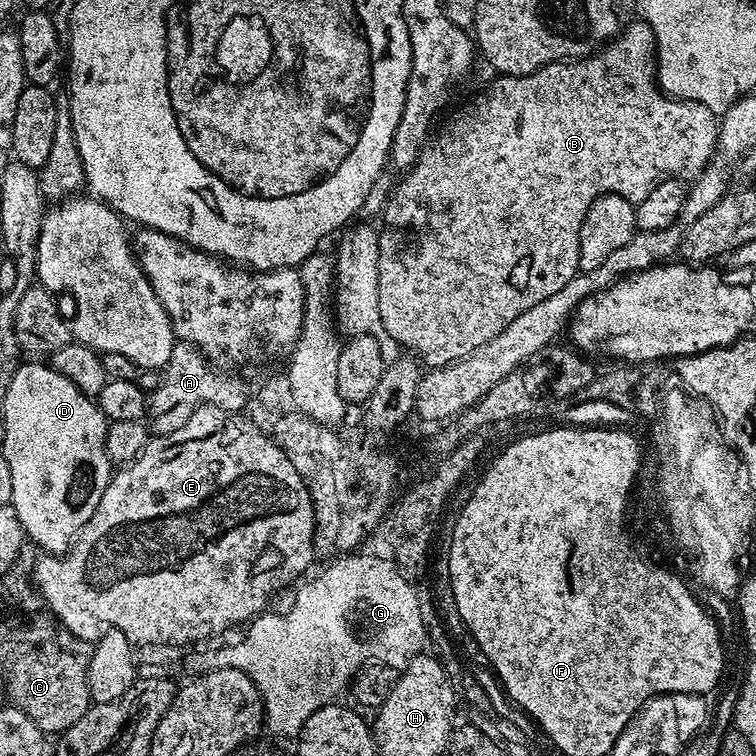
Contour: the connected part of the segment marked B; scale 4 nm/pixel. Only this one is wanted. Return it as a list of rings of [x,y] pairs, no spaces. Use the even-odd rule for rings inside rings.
[[[636,18],[632,25],[625,27],[615,38],[608,41],[607,45],[590,56],[584,57],[583,60],[574,60],[571,62],[557,62],[555,64],[547,64],[538,70],[534,70],[525,76],[506,76],[497,75],[491,83],[487,85],[488,93],[480,96],[477,100],[469,102],[465,108],[460,108],[438,131],[425,143],[420,150],[420,157],[416,159],[415,164],[403,173],[404,176],[400,180],[400,185],[391,189],[387,204],[384,205],[382,213],[382,221],[384,220],[385,228],[380,232],[380,253],[378,254],[378,310],[382,314],[382,326],[386,326],[386,334],[390,334],[390,338],[394,338],[401,349],[407,350],[409,353],[415,354],[421,365],[427,366],[429,369],[441,368],[447,364],[453,364],[456,360],[461,360],[464,356],[470,355],[478,350],[478,346],[486,346],[486,342],[490,342],[490,338],[494,338],[498,334],[502,334],[502,330],[506,330],[506,326],[510,326],[510,322],[514,322],[514,318],[518,318],[518,314],[526,314],[526,310],[530,310],[530,306],[538,306],[538,302],[543,302],[545,298],[550,298],[550,294],[558,294],[558,290],[562,290],[562,286],[566,286],[566,282],[570,282],[580,272],[580,231],[582,230],[582,222],[586,218],[586,210],[590,210],[592,201],[597,200],[599,196],[605,196],[607,192],[617,192],[622,198],[629,200],[631,204],[638,205],[659,183],[672,177],[695,178],[699,176],[701,170],[712,160],[712,155],[716,149],[716,139],[720,133],[720,125],[718,123],[717,113],[709,110],[706,106],[702,106],[693,100],[677,100],[660,91],[658,87],[658,61],[656,59],[656,39],[652,33],[652,28],[642,18]]]

